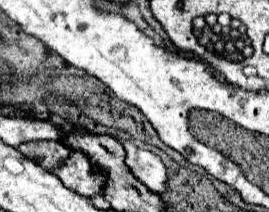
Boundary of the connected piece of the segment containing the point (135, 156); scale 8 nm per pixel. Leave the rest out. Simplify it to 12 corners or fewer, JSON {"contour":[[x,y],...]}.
{"contour":[[127,139],[127,167],[153,193],[165,191],[163,161]]}

